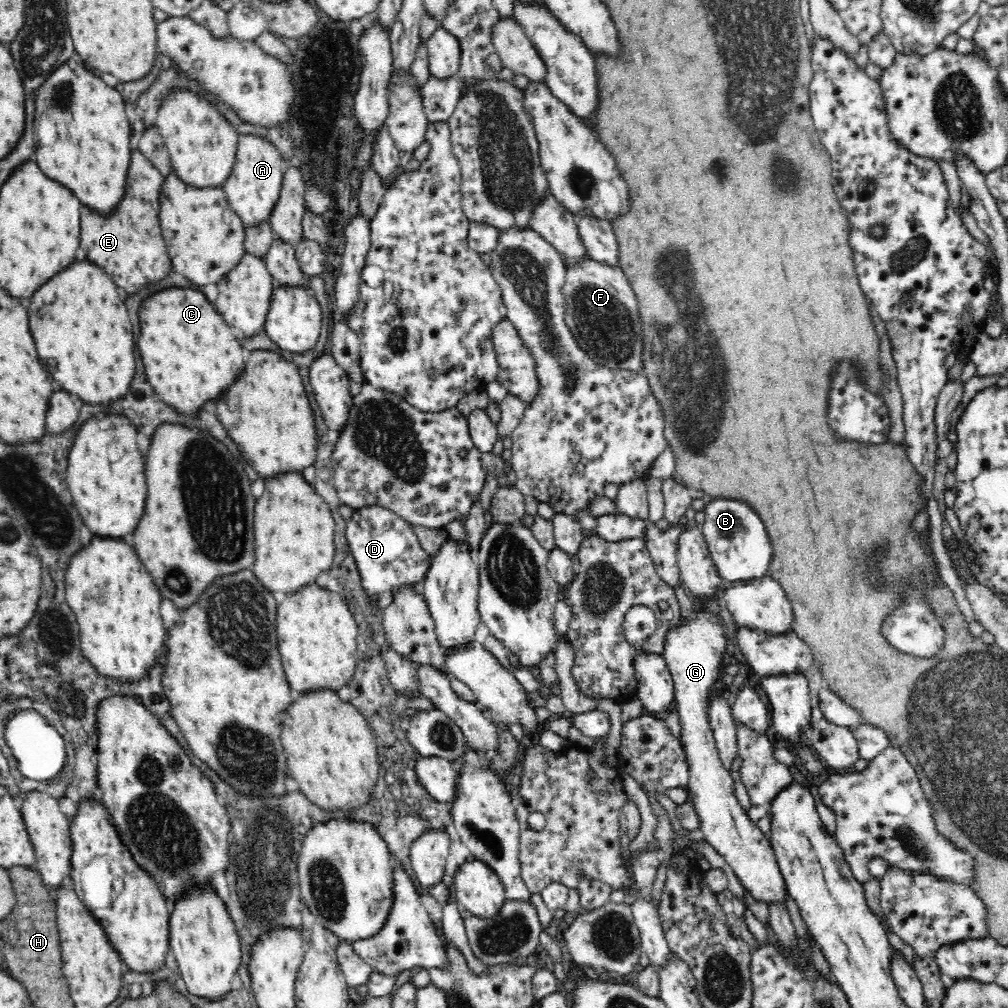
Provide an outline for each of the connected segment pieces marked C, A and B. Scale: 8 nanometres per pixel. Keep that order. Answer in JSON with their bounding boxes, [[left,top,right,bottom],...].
[[138,288,246,418],[222,134,285,227],[700,497,772,584]]

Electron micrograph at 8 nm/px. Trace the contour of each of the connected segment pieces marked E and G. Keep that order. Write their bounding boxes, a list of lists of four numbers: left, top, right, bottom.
[[82,150,173,292],[663,608,785,904]]

